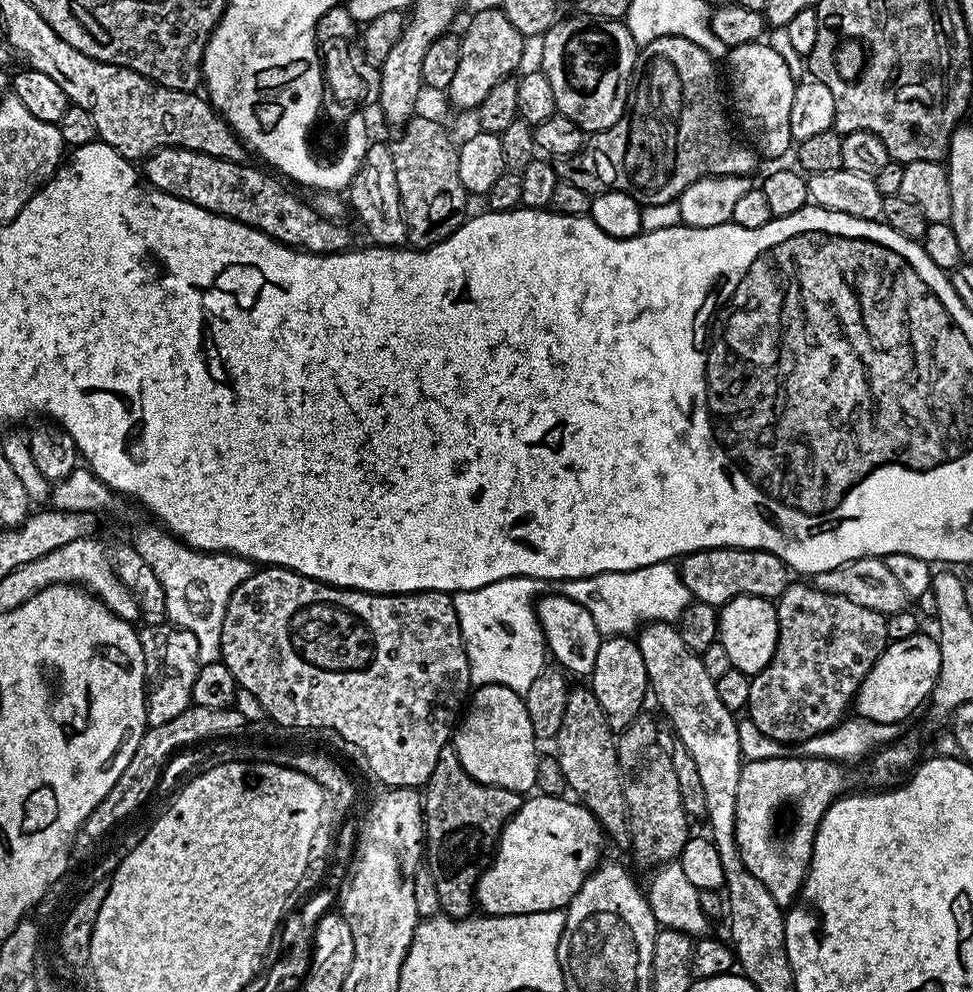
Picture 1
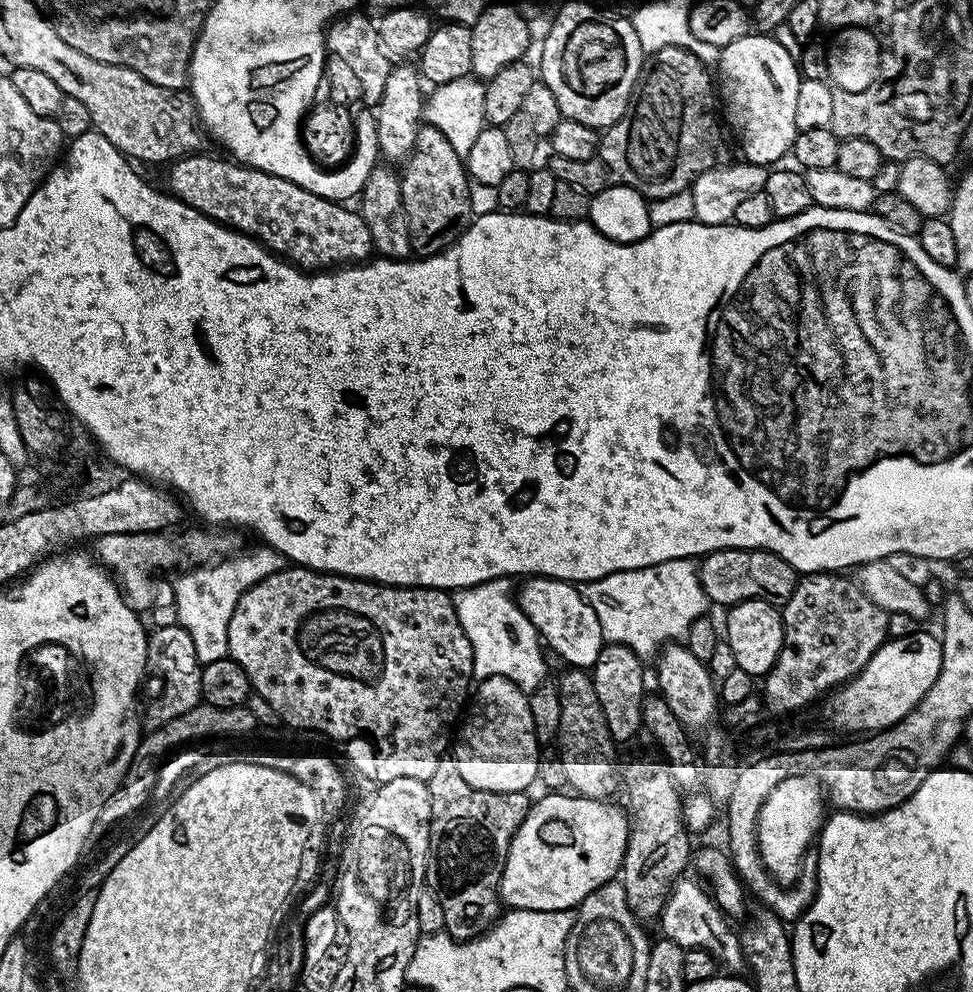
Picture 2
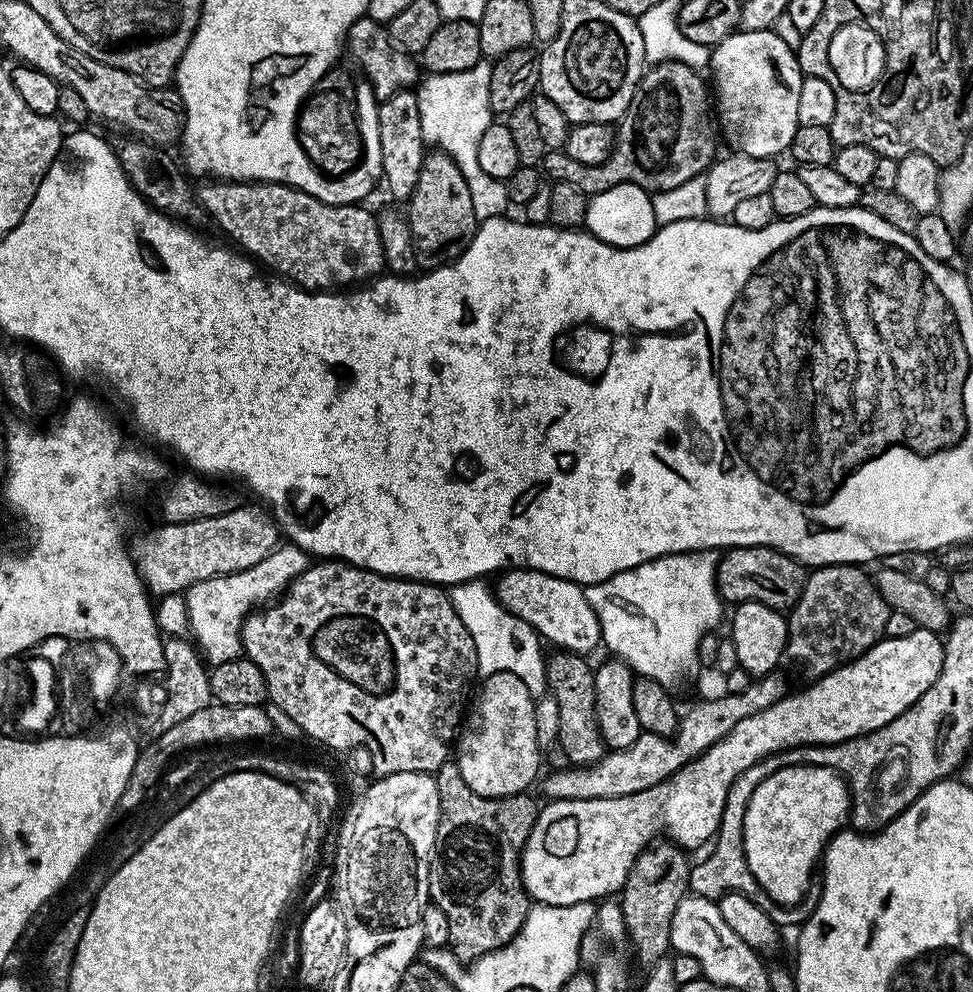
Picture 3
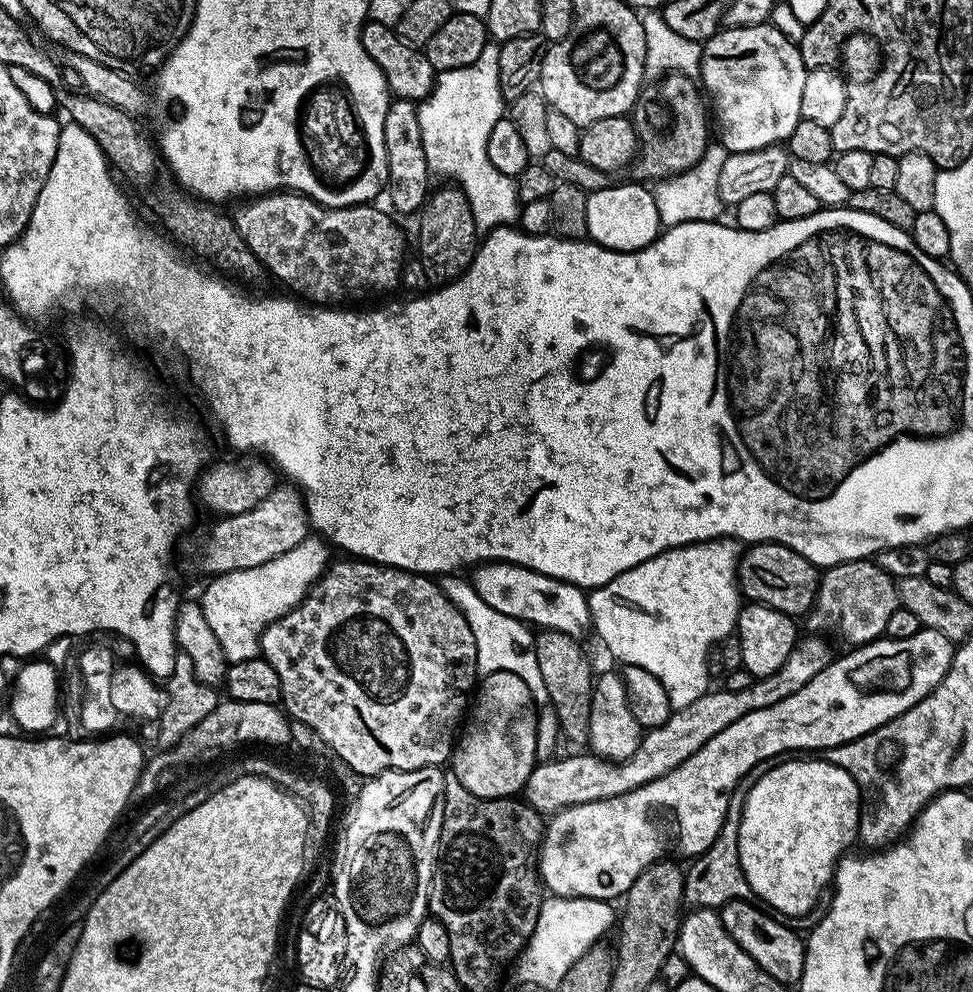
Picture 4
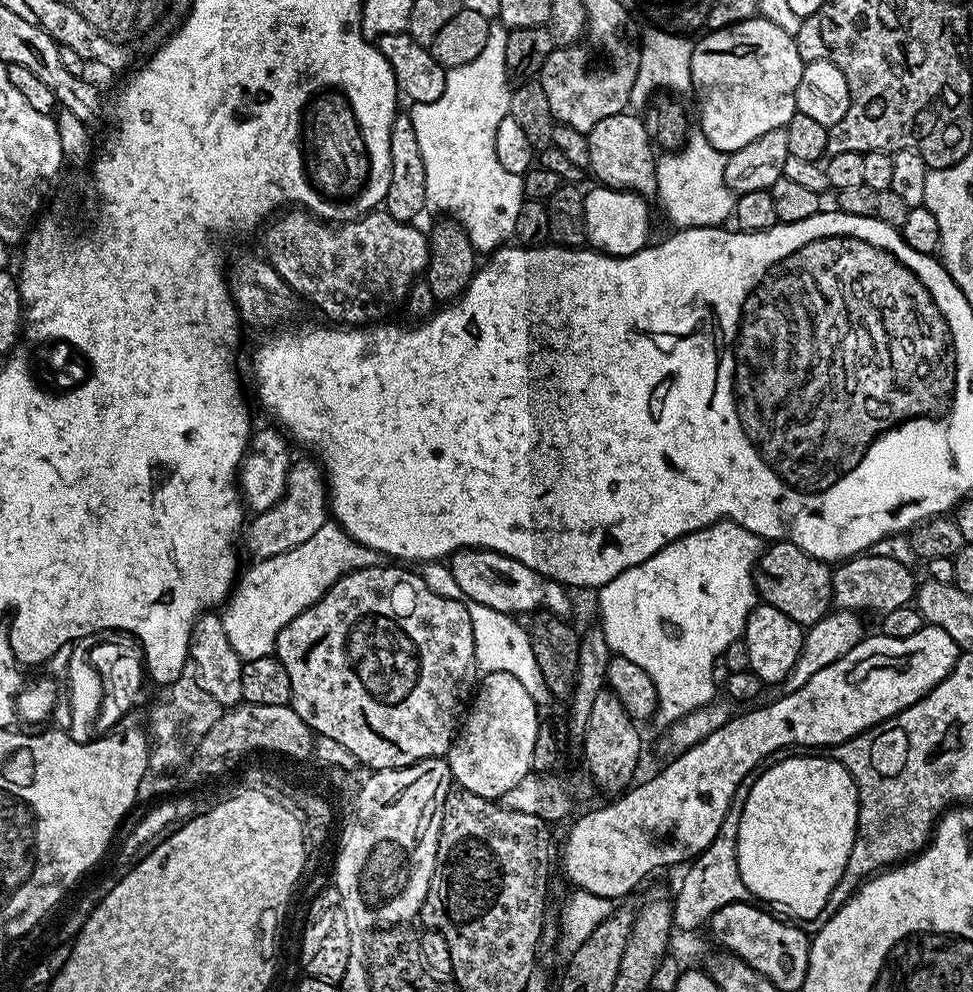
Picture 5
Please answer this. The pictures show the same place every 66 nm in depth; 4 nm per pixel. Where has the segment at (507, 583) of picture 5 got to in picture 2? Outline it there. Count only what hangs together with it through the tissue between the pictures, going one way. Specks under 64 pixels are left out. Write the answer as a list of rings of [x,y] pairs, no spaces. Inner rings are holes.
[[[533,576],[518,588],[518,603],[522,614],[536,627],[539,639],[565,660],[565,665],[590,670],[598,662],[598,654],[606,643],[598,614],[586,601],[575,583],[556,580],[553,576]]]

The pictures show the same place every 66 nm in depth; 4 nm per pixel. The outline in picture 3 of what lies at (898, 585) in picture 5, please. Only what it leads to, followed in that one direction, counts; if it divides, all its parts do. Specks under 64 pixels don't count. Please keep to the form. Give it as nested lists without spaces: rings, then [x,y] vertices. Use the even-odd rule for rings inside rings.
[[[821,564],[813,567],[805,575],[804,589],[798,602],[787,613],[788,647],[787,659],[797,660],[804,664],[804,672],[808,678],[819,678],[856,660],[863,652],[875,646],[877,640],[884,636],[886,618],[889,614],[886,598],[876,589],[876,581],[871,575],[864,573],[859,564]]]

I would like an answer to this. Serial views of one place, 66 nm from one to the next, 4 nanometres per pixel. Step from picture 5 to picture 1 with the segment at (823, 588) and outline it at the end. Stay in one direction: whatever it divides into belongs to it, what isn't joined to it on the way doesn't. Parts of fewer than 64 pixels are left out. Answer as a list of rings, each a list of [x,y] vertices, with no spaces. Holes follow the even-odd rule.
[[[706,548],[703,552],[687,553],[679,561],[680,577],[688,588],[693,601],[708,603],[713,606],[723,606],[736,596],[757,596],[763,600],[777,601],[788,589],[790,569],[779,556],[773,552],[763,552],[760,548]]]

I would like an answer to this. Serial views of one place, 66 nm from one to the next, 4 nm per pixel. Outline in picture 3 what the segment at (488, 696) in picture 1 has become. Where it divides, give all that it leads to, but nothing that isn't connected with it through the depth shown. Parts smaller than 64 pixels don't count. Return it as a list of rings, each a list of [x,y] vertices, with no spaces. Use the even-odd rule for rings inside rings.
[[[496,672],[492,676],[483,677],[484,685],[480,688],[480,693],[475,693],[470,707],[466,712],[466,719],[458,732],[458,739],[454,744],[454,762],[470,790],[474,794],[483,796],[518,796],[529,791],[532,779],[536,775],[539,777],[540,756],[542,749],[538,746],[538,738],[534,730],[534,706],[536,700],[526,690],[526,682],[518,678],[518,674],[509,672]]]

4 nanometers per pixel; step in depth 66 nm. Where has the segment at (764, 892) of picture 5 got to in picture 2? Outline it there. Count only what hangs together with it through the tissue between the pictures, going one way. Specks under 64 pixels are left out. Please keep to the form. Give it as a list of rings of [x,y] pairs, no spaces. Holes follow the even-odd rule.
[[[791,776],[778,782],[778,786],[770,790],[766,802],[762,802],[762,810],[756,823],[756,841],[762,854],[764,869],[778,883],[785,886],[797,883],[800,867],[804,864],[804,855],[807,854],[811,844],[813,847],[824,826],[826,819],[824,804],[826,805],[825,789],[819,779],[810,776]]]

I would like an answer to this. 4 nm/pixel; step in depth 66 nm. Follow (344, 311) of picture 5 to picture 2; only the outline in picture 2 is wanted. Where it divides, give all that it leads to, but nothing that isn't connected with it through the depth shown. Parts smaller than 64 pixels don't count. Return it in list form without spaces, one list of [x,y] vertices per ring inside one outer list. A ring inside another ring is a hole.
[[[204,155],[182,156],[171,161],[167,169],[167,187],[183,204],[259,240],[269,252],[308,272],[351,266],[373,255],[370,229],[359,211],[351,212],[343,203],[322,198],[286,178],[237,164],[231,158],[215,160]]]

